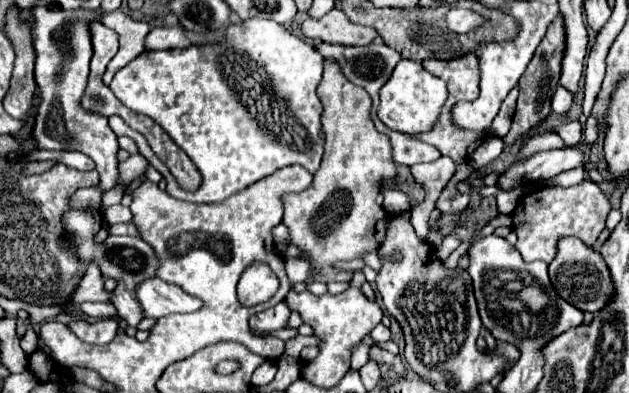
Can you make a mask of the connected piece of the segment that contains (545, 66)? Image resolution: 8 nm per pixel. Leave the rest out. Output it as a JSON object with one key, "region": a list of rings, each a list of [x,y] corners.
{"region":[[[558,16],[552,22],[552,26],[548,28],[540,46],[536,48],[536,54],[534,54],[532,62],[528,64],[524,76],[520,78],[518,106],[514,112],[512,128],[510,128],[508,136],[504,138],[504,144],[512,144],[520,134],[526,134],[532,126],[536,126],[538,122],[542,122],[550,114],[550,100],[552,100],[552,94],[554,94],[554,90],[558,86],[558,78],[560,78],[560,52],[562,50],[564,50],[564,28],[562,28],[562,20]]]}

